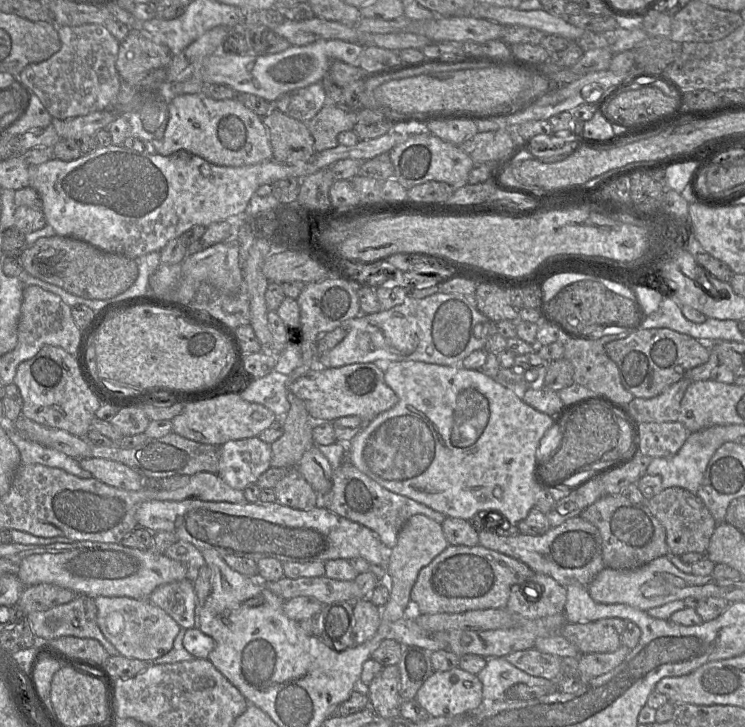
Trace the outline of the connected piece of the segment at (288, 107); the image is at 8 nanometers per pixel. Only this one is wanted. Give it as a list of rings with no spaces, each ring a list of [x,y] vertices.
[[[321,82],[282,94],[272,107],[301,122],[312,119],[327,104],[327,96]]]

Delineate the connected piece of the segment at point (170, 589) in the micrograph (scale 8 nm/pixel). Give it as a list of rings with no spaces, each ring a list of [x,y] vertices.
[[[190,578],[157,587],[147,601],[164,610],[183,629],[196,627],[197,600]]]

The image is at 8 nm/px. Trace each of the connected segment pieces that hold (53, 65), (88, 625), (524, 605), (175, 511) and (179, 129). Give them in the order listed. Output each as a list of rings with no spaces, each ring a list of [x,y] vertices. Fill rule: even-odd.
[[[101,24],[57,27],[61,41],[59,51],[45,61],[27,65],[14,79],[39,98],[54,120],[71,119],[114,107],[121,88],[121,79],[116,70],[119,41]]]
[[[78,595],[72,601],[48,610],[31,612],[26,618],[40,641],[51,641],[63,636],[91,638],[97,640],[109,656],[119,655],[101,632],[94,598],[87,595]]]
[[[535,573],[525,583],[511,587],[505,608],[525,618],[537,619],[563,612],[566,600],[567,587],[546,574]],[[536,585],[541,586],[541,594],[534,592]]]
[[[197,499],[183,501],[144,502],[136,511],[138,527],[152,533],[166,531],[176,535],[178,540],[191,543],[199,550],[214,550],[221,557],[234,555],[257,561],[262,558],[275,558],[281,563],[312,563],[326,562],[334,559],[363,558],[373,565],[386,568],[392,548],[384,545],[377,534],[359,523],[339,516],[326,508],[318,506],[311,510],[296,510],[274,503],[245,503],[211,502]]]
[[[203,93],[170,99],[168,122],[161,139],[151,141],[156,154],[169,156],[185,150],[217,166],[240,167],[272,160],[269,132],[262,117],[235,99],[214,100]]]

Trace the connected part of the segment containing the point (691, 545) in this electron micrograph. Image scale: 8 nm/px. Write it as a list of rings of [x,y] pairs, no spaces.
[[[671,487],[662,490],[646,501],[652,514],[666,530],[666,543],[670,554],[681,556],[686,553],[707,552],[718,523],[697,493],[692,493],[681,487]]]

